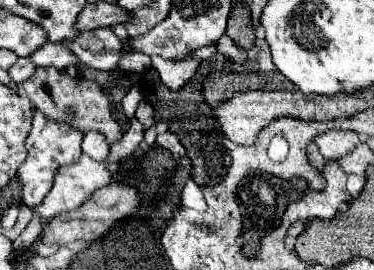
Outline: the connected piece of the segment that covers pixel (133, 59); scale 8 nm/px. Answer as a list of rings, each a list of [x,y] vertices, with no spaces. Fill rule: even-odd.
[[[129,52],[127,56],[123,56],[119,68],[125,70],[125,72],[145,72],[147,68],[151,66],[151,58],[145,56],[145,54],[139,54],[139,52]]]

